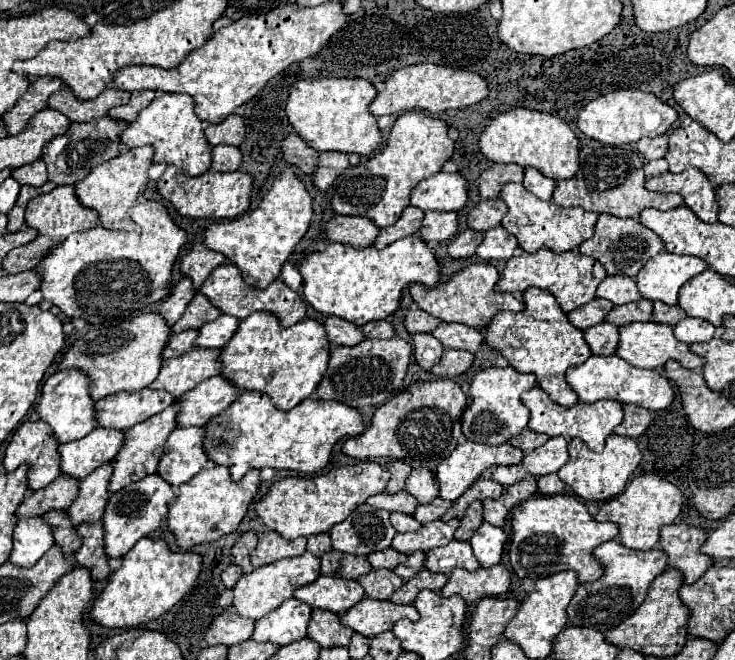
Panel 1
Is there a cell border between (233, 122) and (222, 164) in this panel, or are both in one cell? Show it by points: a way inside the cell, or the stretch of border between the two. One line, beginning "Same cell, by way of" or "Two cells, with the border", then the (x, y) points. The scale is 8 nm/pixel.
Two cells, with the border (213, 147), (217, 146), (217, 144), (226, 144), (239, 147)

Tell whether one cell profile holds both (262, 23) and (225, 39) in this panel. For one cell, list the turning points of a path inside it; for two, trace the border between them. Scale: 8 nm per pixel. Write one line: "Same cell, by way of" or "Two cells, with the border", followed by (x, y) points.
Same cell, by way of (240, 51), (224, 40)

